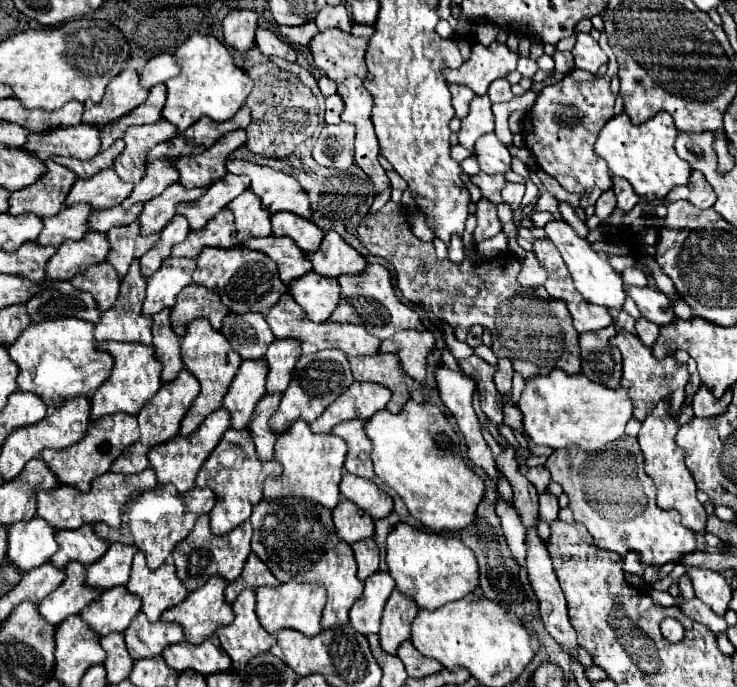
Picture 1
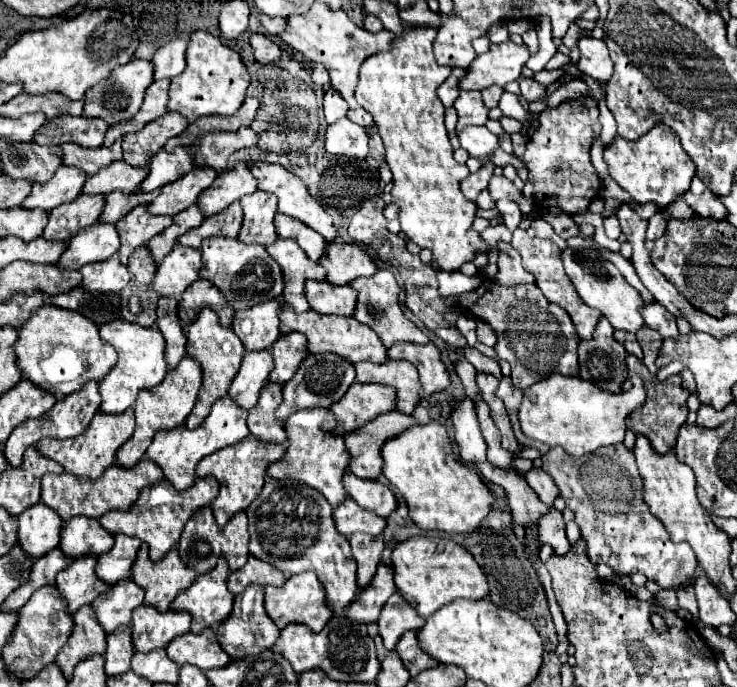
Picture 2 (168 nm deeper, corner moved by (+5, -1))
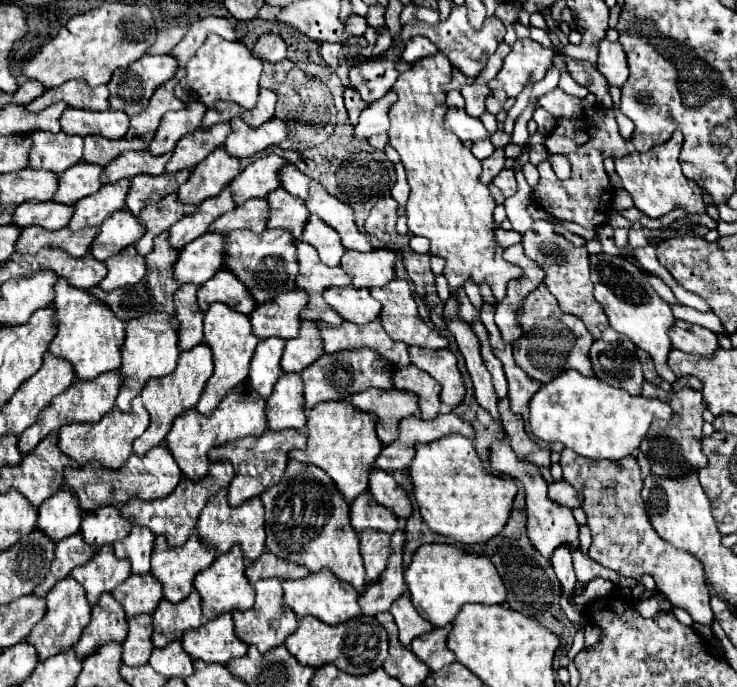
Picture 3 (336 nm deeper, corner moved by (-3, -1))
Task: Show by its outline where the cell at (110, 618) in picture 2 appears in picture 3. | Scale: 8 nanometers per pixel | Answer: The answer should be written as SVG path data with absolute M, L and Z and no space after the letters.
M149 573L131 575L119 589L115 589L113 597L123 605L127 619L131 619L141 613L153 613L155 605L163 599L163 587Z

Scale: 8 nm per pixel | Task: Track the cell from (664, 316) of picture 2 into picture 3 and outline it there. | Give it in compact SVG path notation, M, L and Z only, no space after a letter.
M675 321L675 325L669 329L669 339L675 349L685 353L711 355L719 347L717 337L709 329L687 321Z

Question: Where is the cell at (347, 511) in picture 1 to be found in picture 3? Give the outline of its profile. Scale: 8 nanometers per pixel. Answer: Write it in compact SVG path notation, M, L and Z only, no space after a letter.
M369 491L361 493L359 497L355 497L349 503L349 517L351 517L351 525L357 533L361 533L363 529L377 529L377 531L385 531L385 533L395 533L399 529L399 519L383 505L379 505Z

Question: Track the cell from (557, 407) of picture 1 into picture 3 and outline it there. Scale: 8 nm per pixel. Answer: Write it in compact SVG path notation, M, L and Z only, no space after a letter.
M563 371L555 381L543 385L529 401L531 433L547 443L563 443L587 459L619 461L639 449L653 419L671 417L671 407L661 399L629 395L597 377L583 377L577 371Z

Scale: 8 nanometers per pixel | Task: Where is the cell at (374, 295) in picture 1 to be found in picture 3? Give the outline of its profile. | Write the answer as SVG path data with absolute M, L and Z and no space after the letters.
M393 279L385 287L375 287L375 289L371 289L371 295L383 305L379 321L381 321L383 329L387 331L387 335L393 341L403 341L407 345L417 345L417 347L427 347L427 349L443 349L443 347L447 347L447 339L443 335L439 335L435 329L431 329L419 317L417 303L415 303L411 287L409 287L409 283L405 279Z

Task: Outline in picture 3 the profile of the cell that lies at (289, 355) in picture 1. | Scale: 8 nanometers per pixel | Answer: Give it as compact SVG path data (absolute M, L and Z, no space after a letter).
M303 321L299 335L287 339L281 367L285 373L301 373L305 367L315 363L323 355L323 341L319 337L319 329L315 329L313 321Z

